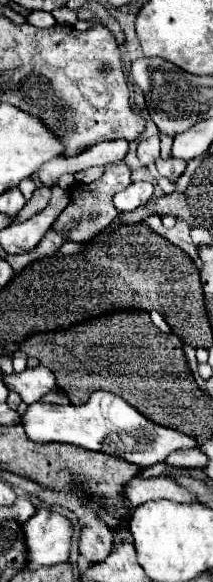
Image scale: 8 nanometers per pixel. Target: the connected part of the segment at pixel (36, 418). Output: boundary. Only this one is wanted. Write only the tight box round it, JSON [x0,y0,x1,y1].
[21,390,197,466]

